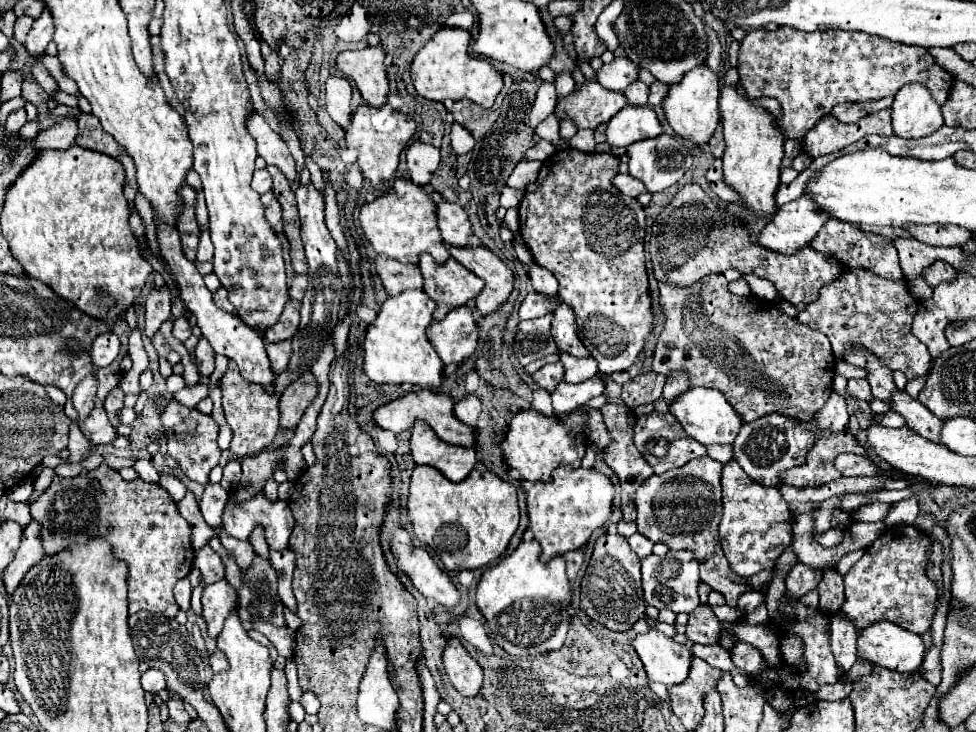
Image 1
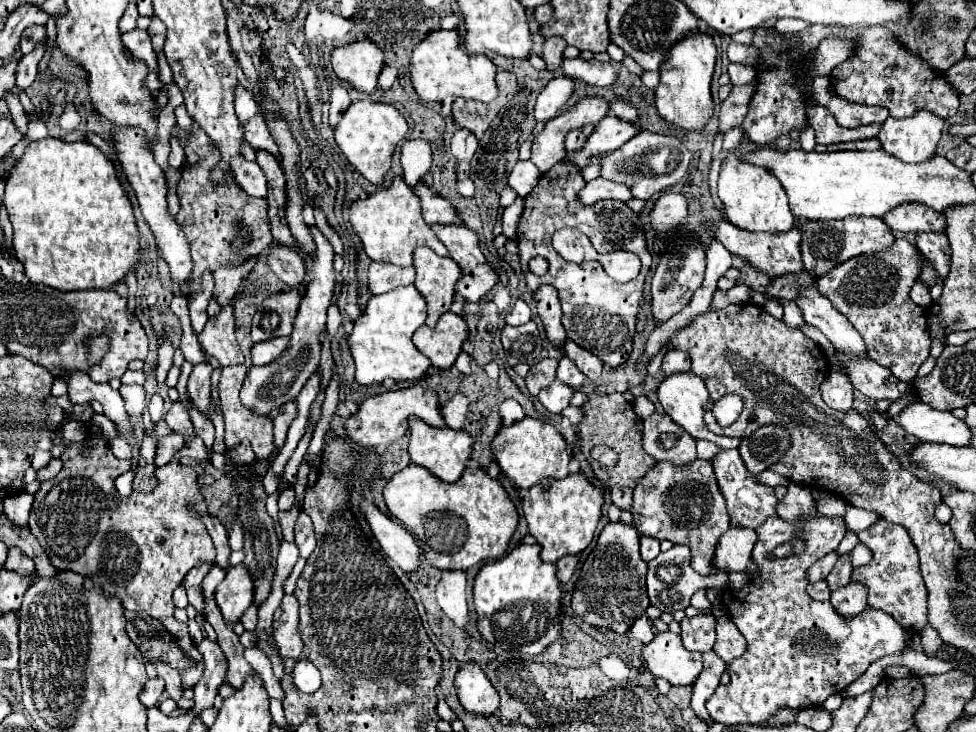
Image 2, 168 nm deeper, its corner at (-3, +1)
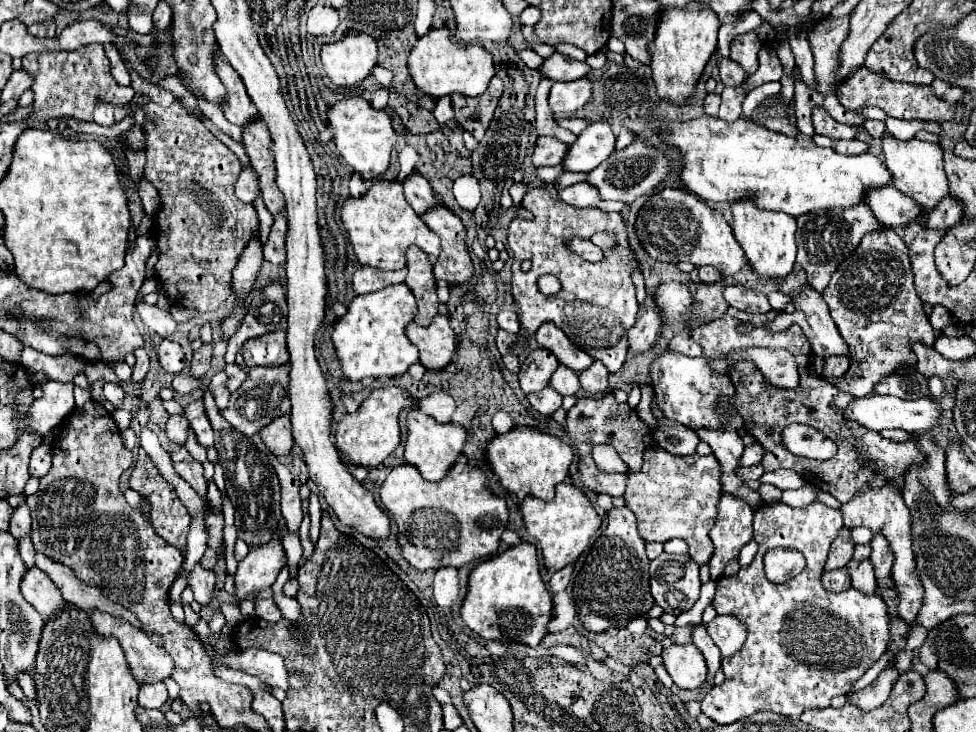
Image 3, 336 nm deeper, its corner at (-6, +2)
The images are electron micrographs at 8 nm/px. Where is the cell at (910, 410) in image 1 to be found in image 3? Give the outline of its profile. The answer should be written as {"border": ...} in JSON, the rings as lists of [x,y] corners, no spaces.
{"border":[[[806,289],[796,299],[796,323],[802,327],[804,335],[808,337],[812,351],[822,357],[846,357],[850,361],[850,351],[842,341],[838,327],[834,325],[828,305],[824,303],[822,295],[814,289]]]}

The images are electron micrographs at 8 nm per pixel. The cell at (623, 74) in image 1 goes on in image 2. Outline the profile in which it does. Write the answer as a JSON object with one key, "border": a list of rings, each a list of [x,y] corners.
{"border":[[[563,58],[563,74],[573,80],[583,80],[593,86],[611,86],[615,82],[615,70],[611,64],[581,58]]]}

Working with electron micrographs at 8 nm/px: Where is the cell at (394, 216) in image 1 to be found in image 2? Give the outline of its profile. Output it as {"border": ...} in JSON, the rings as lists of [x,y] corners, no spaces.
{"border":[[[395,176],[389,188],[369,194],[365,200],[355,200],[349,208],[349,222],[353,232],[359,236],[365,254],[375,262],[407,268],[413,264],[415,246],[429,246],[435,254],[447,256],[447,248],[433,234],[431,226],[423,222],[419,198],[415,198],[413,190],[403,182],[401,176]]]}

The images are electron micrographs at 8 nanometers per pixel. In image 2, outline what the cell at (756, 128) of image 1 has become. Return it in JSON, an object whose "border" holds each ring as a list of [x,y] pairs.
{"border":[[[743,140],[739,148],[725,158],[719,174],[719,200],[723,202],[727,220],[741,230],[769,234],[789,232],[795,226],[795,216],[787,206],[787,196],[783,194],[777,178],[771,178],[771,174],[767,174],[767,170],[759,166],[739,162],[739,154],[743,154],[743,150],[755,150],[755,146],[757,144]]]}

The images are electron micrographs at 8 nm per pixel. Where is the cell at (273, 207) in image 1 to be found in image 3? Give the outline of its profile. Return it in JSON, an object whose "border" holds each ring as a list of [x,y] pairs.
{"border":[[[148,103],[144,107],[148,113],[142,125],[148,137],[146,145],[148,161],[144,173],[146,181],[152,183],[162,197],[162,205],[156,213],[158,217],[156,237],[160,247],[156,273],[172,305],[194,307],[196,311],[206,313],[224,303],[224,299],[232,293],[230,291],[232,271],[234,265],[238,265],[238,257],[242,255],[246,241],[250,241],[250,237],[258,229],[258,213],[252,203],[238,201],[234,193],[234,183],[238,179],[238,173],[242,171],[238,157],[214,133],[210,133],[200,119],[192,117],[180,103],[174,103],[168,109],[162,109],[154,103]]]}

